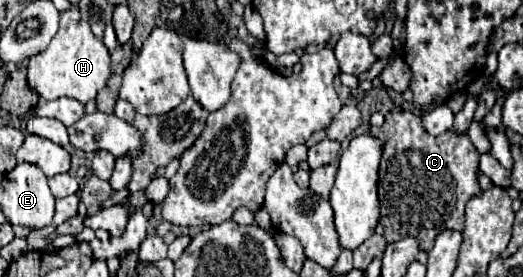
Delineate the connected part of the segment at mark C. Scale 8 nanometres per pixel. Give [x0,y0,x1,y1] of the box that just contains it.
[368,109,480,251]

